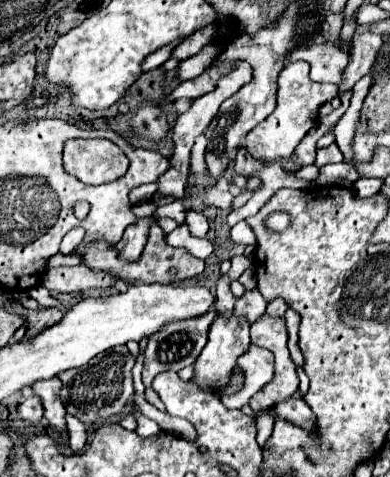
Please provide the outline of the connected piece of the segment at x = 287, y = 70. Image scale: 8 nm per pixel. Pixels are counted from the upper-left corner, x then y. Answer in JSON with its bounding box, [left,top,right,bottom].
[246,61,338,161]

